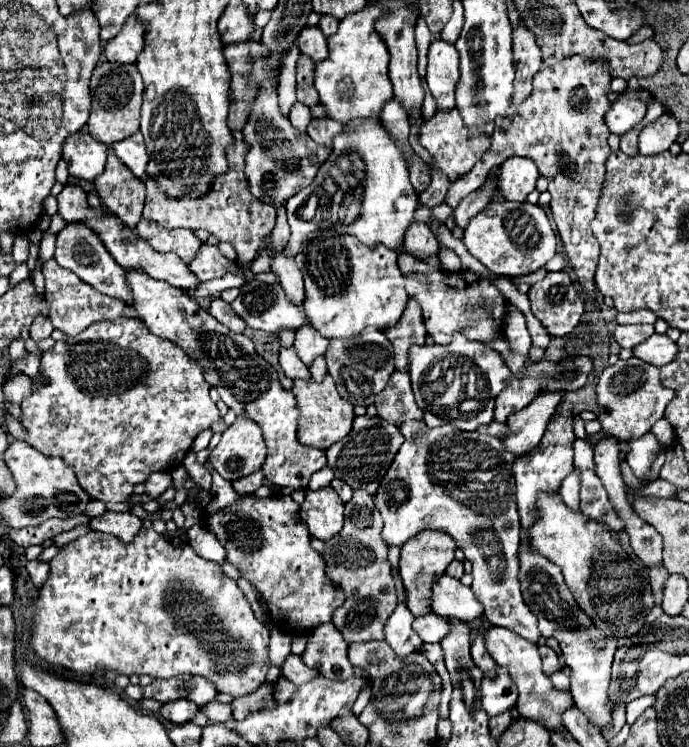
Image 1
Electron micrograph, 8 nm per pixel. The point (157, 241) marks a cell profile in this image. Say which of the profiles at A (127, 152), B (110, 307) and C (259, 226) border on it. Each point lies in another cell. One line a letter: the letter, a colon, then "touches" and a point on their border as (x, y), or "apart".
A: apart
B: apart
C: touches (165, 227)

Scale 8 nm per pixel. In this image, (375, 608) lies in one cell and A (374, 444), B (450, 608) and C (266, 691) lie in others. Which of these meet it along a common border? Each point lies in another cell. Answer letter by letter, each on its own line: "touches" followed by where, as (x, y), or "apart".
A: touches (365, 490)
B: apart
C: apart

